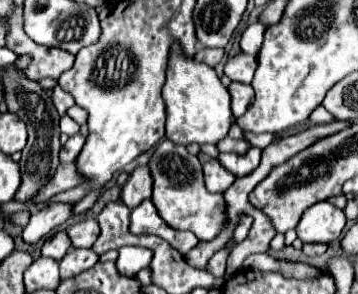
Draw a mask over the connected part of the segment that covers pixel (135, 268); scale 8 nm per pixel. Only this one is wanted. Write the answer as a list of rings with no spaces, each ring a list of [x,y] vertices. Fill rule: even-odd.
[[[123,246],[119,248],[119,258],[117,258],[117,270],[121,276],[137,276],[139,270],[143,270],[151,262],[153,254],[147,248],[139,246]]]

